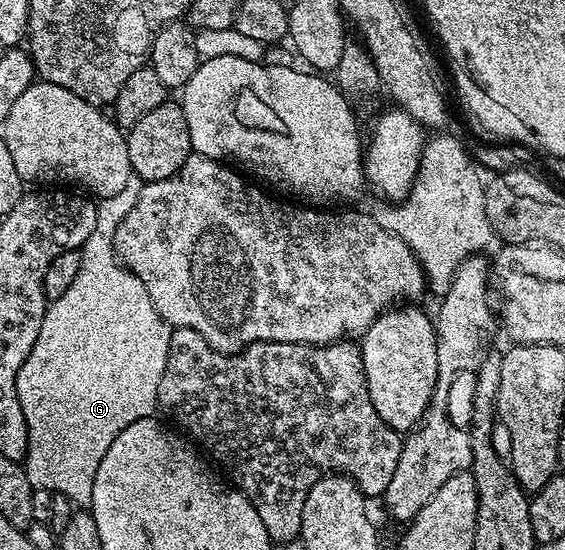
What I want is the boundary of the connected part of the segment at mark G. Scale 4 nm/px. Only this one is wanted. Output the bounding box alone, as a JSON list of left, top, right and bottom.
[17,174,171,485]

